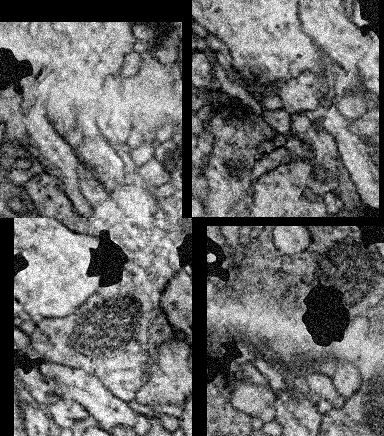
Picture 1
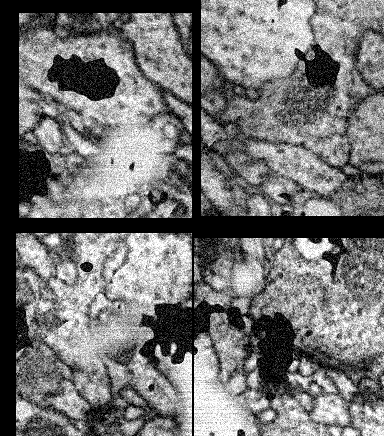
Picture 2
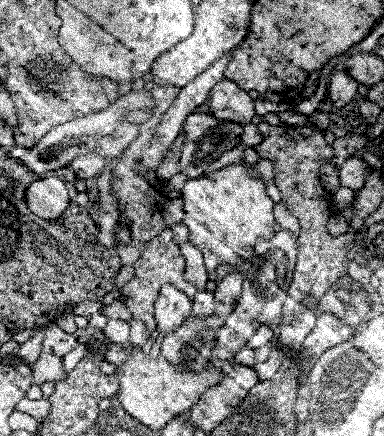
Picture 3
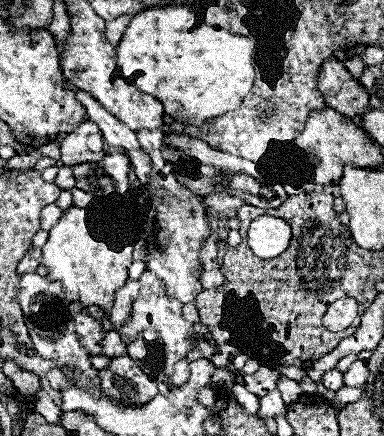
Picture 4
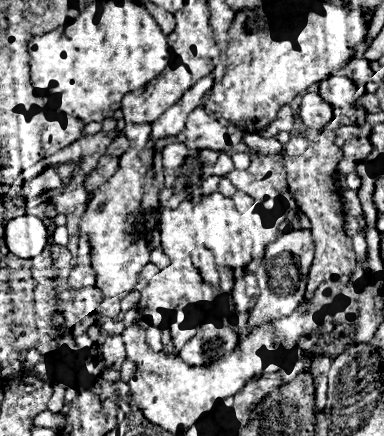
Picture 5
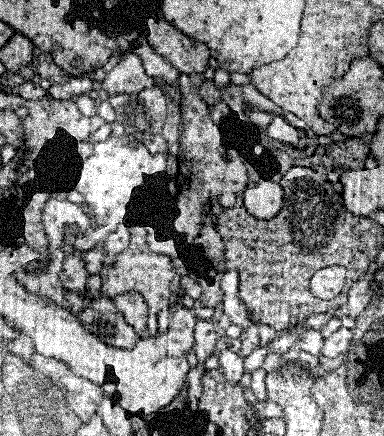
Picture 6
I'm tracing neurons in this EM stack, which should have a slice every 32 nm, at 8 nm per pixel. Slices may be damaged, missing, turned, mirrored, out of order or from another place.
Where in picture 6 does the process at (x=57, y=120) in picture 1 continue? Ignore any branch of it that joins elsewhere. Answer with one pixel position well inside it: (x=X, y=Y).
(x=74, y=277)

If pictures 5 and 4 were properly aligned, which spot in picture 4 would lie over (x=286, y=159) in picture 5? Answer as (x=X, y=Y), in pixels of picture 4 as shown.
(x=4, y=175)

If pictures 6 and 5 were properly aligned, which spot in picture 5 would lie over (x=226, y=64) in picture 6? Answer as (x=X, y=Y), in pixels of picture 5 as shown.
(x=104, y=115)

